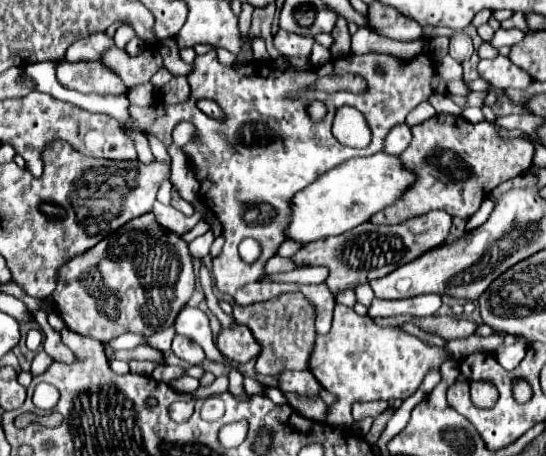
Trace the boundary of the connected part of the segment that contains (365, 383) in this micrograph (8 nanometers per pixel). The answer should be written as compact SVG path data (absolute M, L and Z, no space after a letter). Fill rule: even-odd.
M337 303L331 331L315 337L315 347L309 355L309 371L329 393L337 397L337 401L327 407L323 423L329 427L349 429L353 421L353 403L407 399L419 389L431 369L439 369L447 361L453 359L445 349L429 345L415 335L403 333L399 327L379 327L369 315L361 317L351 307Z

